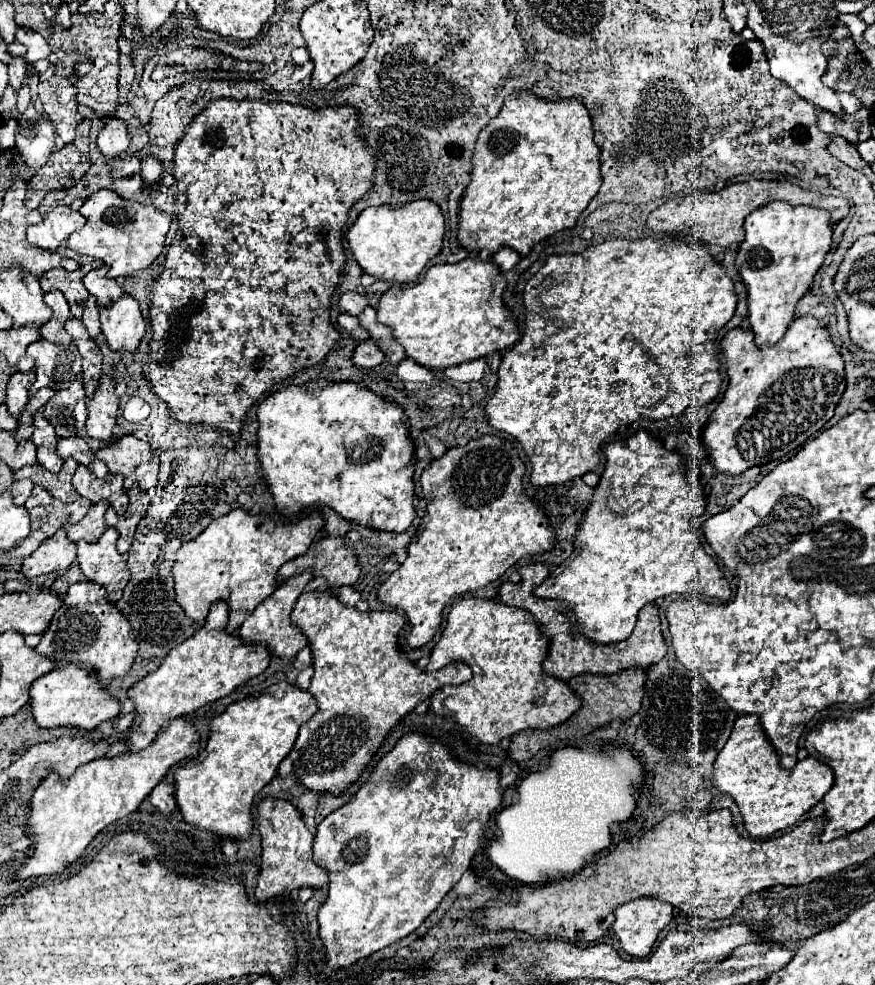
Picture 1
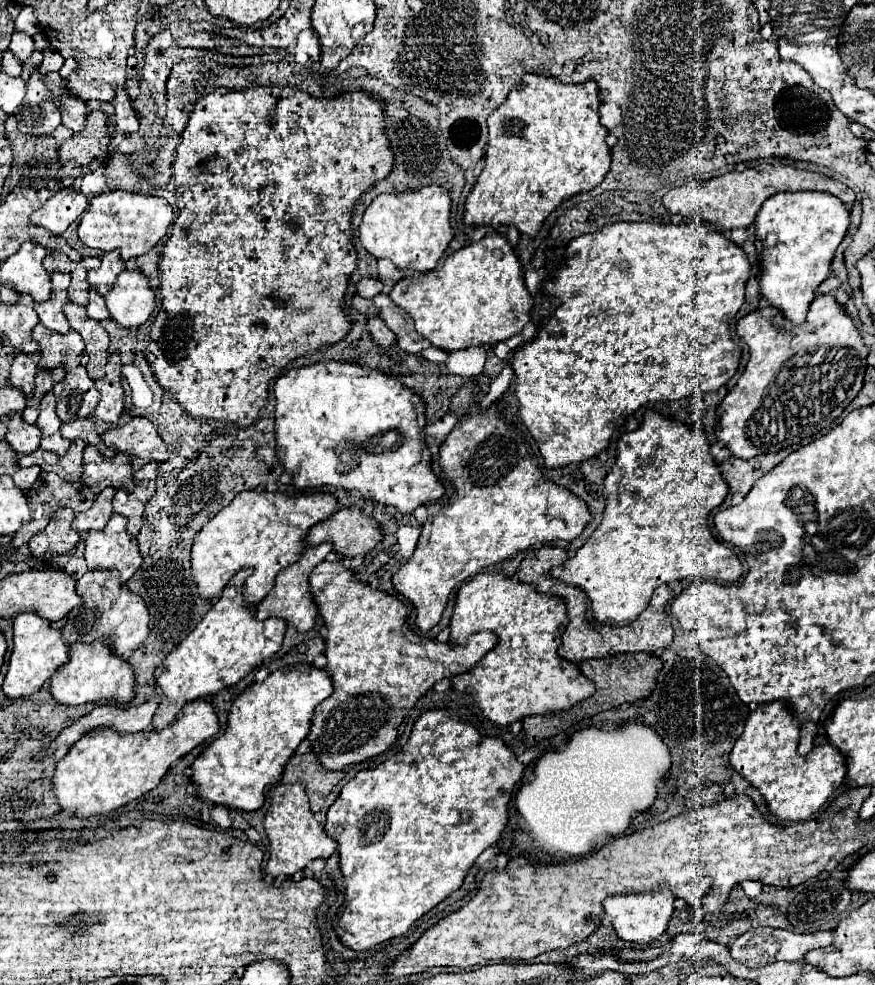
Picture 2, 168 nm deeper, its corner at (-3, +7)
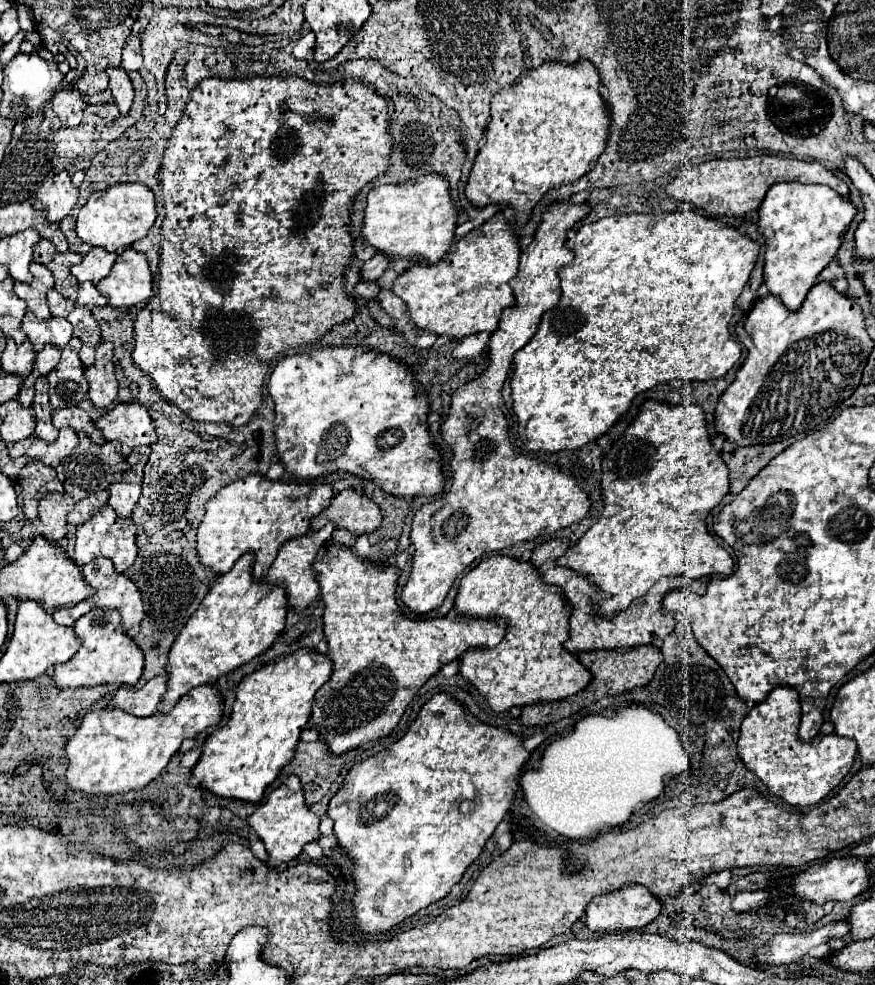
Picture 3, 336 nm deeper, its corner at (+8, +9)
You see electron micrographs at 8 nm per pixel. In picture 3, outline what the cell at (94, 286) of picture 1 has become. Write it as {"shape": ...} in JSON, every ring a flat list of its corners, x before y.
{"shape":[[92,248,80,264,70,268,70,272,78,282,90,280,92,284,98,284,110,272,116,256,118,256,116,252,106,252,104,248]]}

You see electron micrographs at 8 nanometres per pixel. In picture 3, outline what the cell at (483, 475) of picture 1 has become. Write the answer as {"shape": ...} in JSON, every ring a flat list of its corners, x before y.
{"shape":[[558,200,544,210,534,240,522,250,520,270,510,282,516,306,504,310,498,330,490,336,488,368,452,394,450,416,442,424,442,438,454,450,450,462,454,480,448,494,438,502,424,504,412,522,410,537,416,552,410,578,402,590,402,602,416,614,438,608,454,580,484,554,554,534,588,514,590,500,568,472,550,462,514,452,500,390,514,352,534,336,542,314,558,304,558,270,574,258,574,252,564,244,566,232,590,212,592,206,588,202,572,204,570,200]]}

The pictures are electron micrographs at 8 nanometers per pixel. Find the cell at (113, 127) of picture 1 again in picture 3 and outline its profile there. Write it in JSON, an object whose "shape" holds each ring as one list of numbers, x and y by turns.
{"shape":[[122,66,108,68,106,72,110,76,110,90,112,90,116,106,120,108,122,114,128,114,128,110,132,106,132,98,134,98,134,88,128,78,128,72]]}

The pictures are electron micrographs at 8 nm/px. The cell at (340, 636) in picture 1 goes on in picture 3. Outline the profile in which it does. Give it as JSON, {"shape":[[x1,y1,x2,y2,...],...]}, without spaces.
{"shape":[[326,542,318,550,314,570,320,572,320,594,326,604,324,634,328,640,328,656,334,662,334,672,330,680,316,692,310,728,316,728,320,732,320,738,324,738,324,742,334,754,344,754,366,742,388,736,398,726,416,692,444,664,456,660,470,648,494,648,504,638,506,622,502,620,498,624,492,618,472,618,462,614,458,614,456,620,448,620,446,616,410,620,402,616,400,606,396,602,400,568,376,566,374,562,356,556,348,546]]}

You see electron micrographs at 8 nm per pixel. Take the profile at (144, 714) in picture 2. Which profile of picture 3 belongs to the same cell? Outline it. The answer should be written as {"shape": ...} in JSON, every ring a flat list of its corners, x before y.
{"shape":[[160,674,146,682,142,688,120,688,112,700,112,708,122,708,136,716,152,716,158,708,162,694,166,692,168,674]]}

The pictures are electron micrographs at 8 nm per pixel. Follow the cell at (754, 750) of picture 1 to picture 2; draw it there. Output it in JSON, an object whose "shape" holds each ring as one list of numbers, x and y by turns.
{"shape":[[771,702,757,706,749,714,743,732,729,754,733,770,761,792,767,802,767,810,779,822,803,822,811,818,845,778,845,758,835,746,823,744,813,748,807,756,799,756,797,742,799,722,791,716,785,702]]}

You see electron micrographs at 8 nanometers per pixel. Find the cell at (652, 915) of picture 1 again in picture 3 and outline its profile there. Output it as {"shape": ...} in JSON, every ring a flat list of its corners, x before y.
{"shape":[[632,884,626,886,622,890,616,890,612,894,604,894,604,896,596,896,584,912,584,924,592,930,592,932,624,932,624,930,640,930,646,924,650,924,656,916,660,914,660,902,658,898,644,886,640,884]]}

